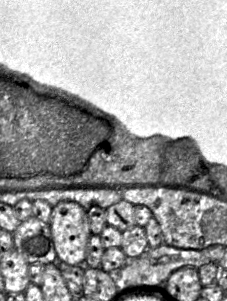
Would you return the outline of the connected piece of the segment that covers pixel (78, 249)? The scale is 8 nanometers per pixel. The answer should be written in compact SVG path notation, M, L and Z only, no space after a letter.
M59 203L52 209L49 228L58 262L84 265L92 235L87 210L76 203Z

